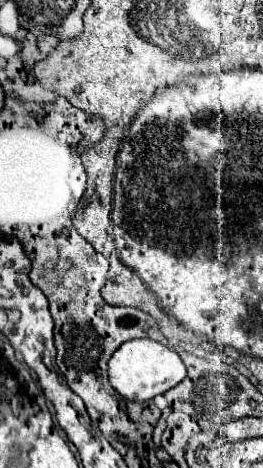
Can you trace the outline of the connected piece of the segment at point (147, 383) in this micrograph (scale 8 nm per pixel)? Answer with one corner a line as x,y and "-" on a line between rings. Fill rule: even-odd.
139,338
139,340
129,340
123,346
115,350
115,354
109,360
109,382
111,386
127,400
133,402
145,402
155,398
157,394
165,394
173,386
177,386
183,378
187,376
187,368
181,362
179,354
169,350
167,346
149,340
149,338

